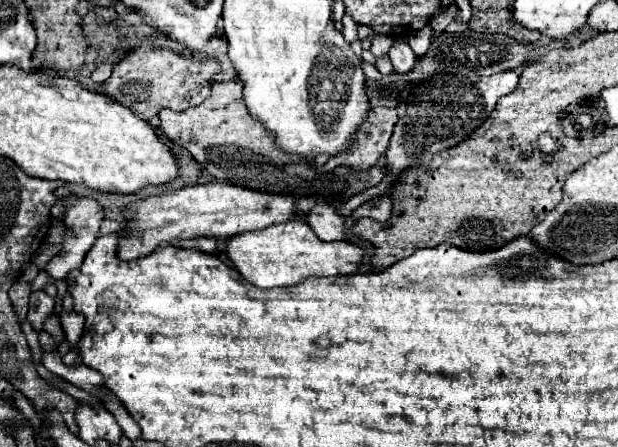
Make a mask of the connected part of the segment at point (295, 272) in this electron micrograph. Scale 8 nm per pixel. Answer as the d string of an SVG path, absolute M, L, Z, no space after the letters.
M327 204L313 206L307 214L307 224L301 220L289 220L273 224L267 230L237 234L227 240L225 254L235 264L237 272L257 288L277 288L277 286L295 286L307 278L321 276L345 276L353 274L363 258L363 250L355 244L343 242L343 218Z

